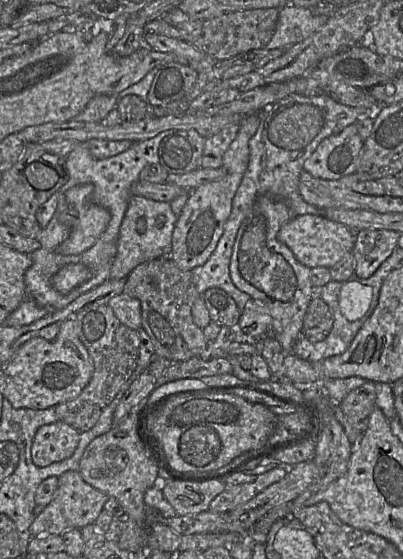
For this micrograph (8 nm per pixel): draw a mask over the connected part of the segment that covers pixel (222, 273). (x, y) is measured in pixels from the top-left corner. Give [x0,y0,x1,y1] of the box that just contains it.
[191,94,377,312]

